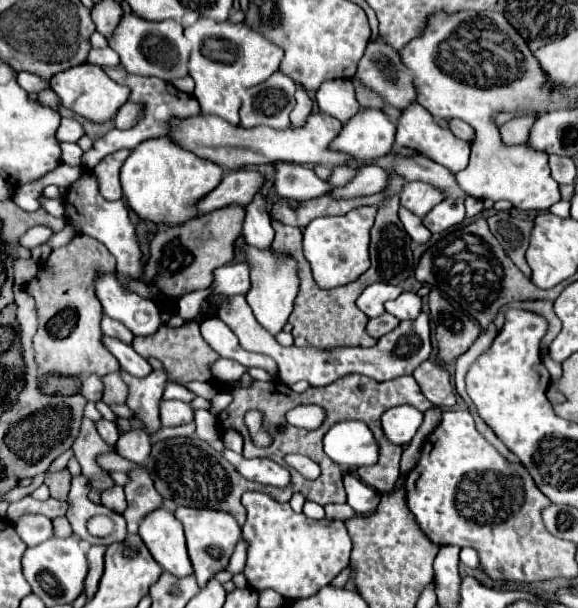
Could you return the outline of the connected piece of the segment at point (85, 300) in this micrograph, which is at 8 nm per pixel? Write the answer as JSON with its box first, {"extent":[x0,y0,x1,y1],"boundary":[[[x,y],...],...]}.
{"extent":[28,235,120,377],"boundary":[[[78,235],[68,245],[54,249],[38,275],[28,283],[28,291],[38,303],[40,327],[34,337],[34,349],[42,373],[98,373],[104,377],[120,371],[118,359],[102,343],[100,321],[104,313],[94,287],[98,273],[116,273],[114,257],[100,241]]]}

